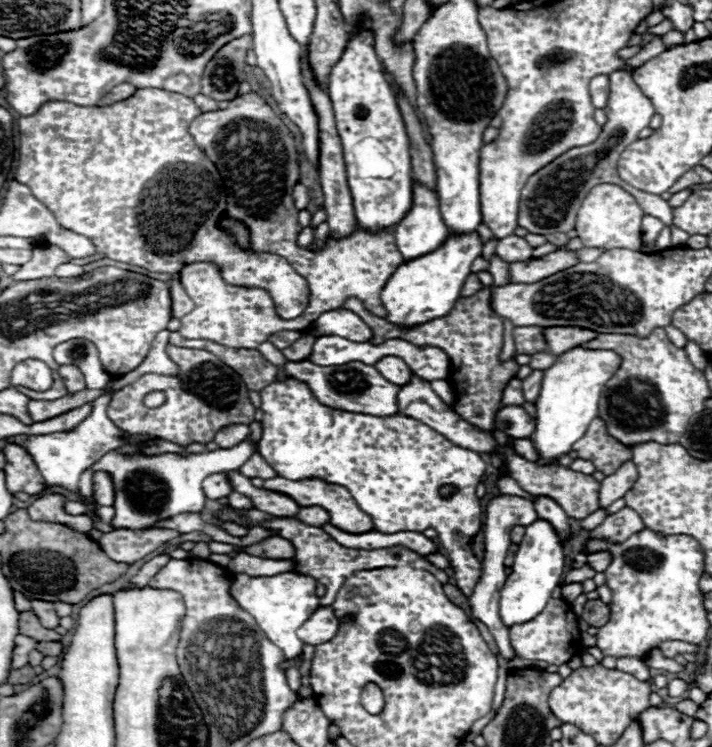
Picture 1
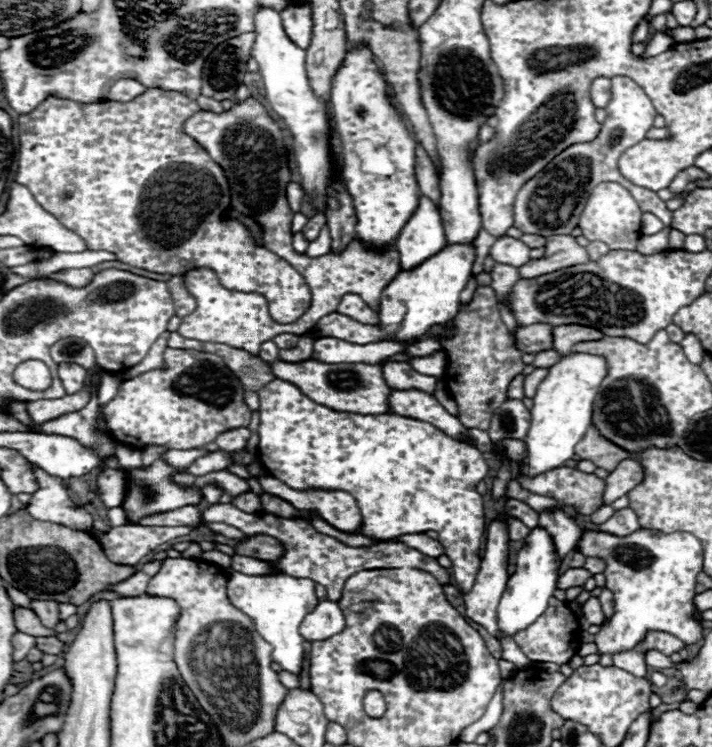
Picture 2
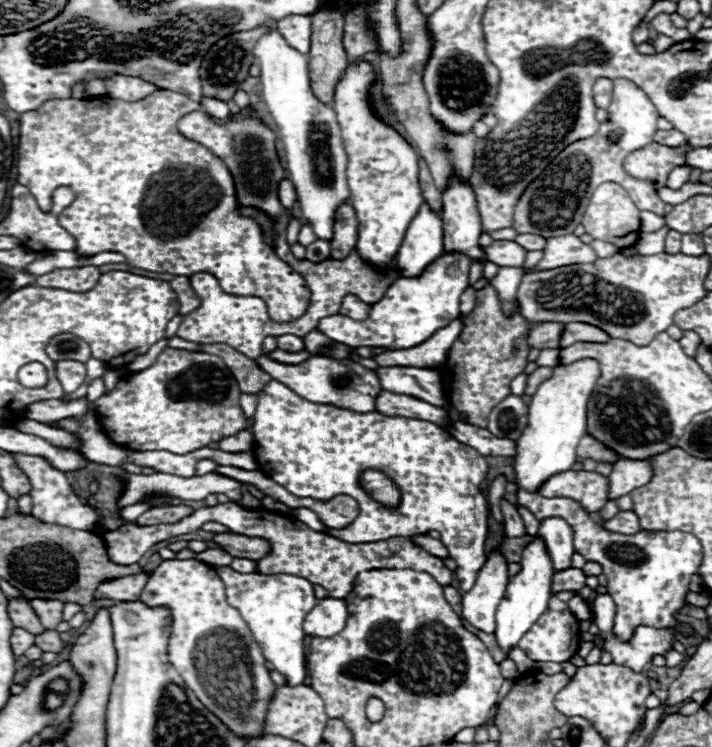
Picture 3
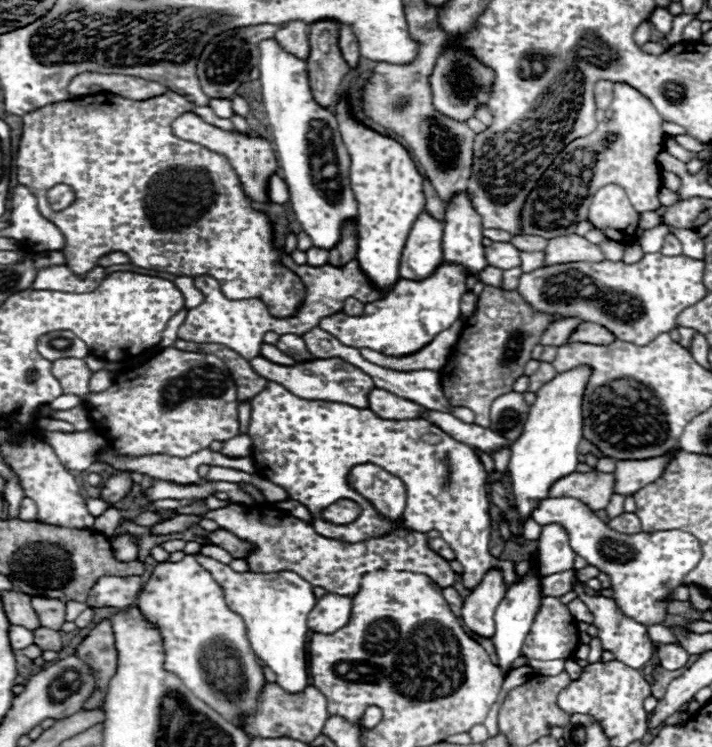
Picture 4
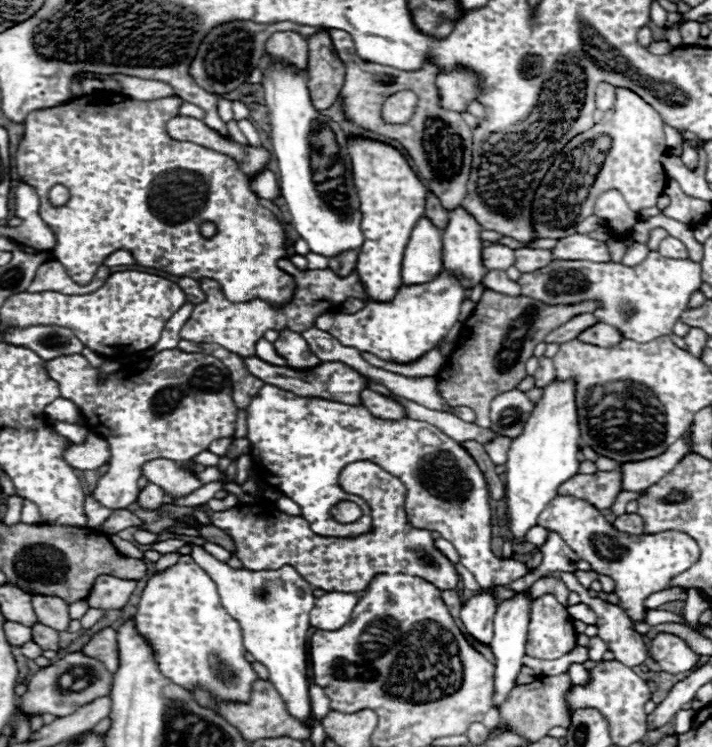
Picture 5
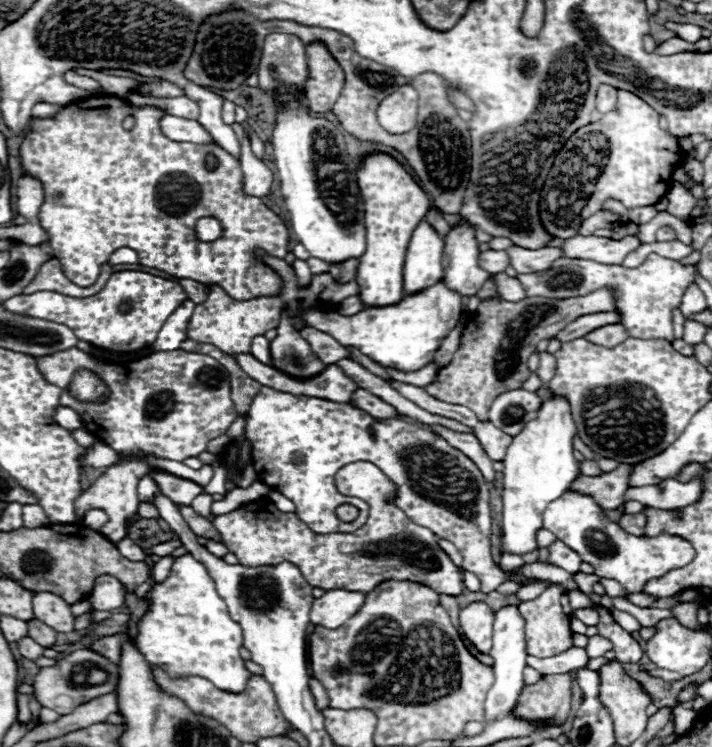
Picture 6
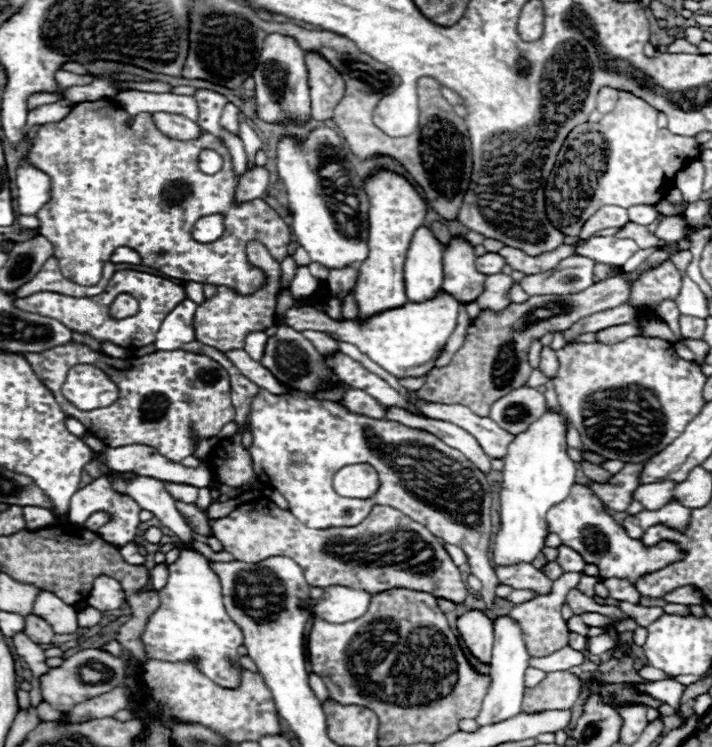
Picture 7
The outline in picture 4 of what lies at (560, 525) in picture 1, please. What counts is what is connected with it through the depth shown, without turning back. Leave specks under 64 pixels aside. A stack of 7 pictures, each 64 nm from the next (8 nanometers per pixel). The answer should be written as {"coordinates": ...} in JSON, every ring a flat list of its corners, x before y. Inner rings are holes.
{"coordinates":[[544,526,538,540,540,546,540,576,550,576,566,570,574,570,576,552,570,548,568,534,562,526]]}

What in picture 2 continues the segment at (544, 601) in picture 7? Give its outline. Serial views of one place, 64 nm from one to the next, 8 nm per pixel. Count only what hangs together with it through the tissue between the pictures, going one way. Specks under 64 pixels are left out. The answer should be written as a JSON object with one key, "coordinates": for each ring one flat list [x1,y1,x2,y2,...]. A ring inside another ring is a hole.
{"coordinates":[[552,598,548,610,532,624,528,630,522,630,516,634,514,642,520,646,520,650,532,660,532,662,554,662,554,664,566,664,574,654,580,650,580,626,576,614,568,608,568,602]]}

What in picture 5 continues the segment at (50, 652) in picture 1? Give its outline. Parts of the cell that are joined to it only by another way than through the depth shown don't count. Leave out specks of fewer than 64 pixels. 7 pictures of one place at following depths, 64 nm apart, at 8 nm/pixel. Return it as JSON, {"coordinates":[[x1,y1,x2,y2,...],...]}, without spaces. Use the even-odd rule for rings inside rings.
{"coordinates":[[36,622,32,626,32,640,42,648,42,650,60,650,58,646,58,632]]}

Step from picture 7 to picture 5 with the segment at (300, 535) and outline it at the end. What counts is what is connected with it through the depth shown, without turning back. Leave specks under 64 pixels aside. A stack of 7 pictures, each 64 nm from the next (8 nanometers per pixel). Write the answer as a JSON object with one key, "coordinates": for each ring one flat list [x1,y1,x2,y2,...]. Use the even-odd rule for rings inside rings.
{"coordinates":[[358,461,348,464,339,476,340,488,348,494,354,494,364,498,372,508,372,528,366,534,354,536,354,538,334,538,334,536,318,536,310,530,308,522,300,516,290,516,280,512,274,502,262,500,258,504,238,504,232,510,226,512,212,512,212,524,224,530,236,546,236,556,248,570,274,570,280,566,294,566,298,574,302,574,304,580,308,580,314,588,322,588,326,592,362,592,368,588,372,576,376,574,408,574,418,576,434,584,438,590,456,590,460,576,454,568,454,564,434,546,434,538,430,530,414,528,404,512,404,484,398,482,398,478,392,478,388,472,384,472,380,466,370,461]]}

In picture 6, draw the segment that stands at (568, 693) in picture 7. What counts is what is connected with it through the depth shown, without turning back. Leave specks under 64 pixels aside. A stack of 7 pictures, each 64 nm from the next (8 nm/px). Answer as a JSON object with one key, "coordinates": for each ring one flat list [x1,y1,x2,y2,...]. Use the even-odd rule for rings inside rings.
{"coordinates":[[570,674,544,676,540,682,524,686,514,714,526,720,554,718,558,724,564,724,572,704,572,686,574,678]]}

